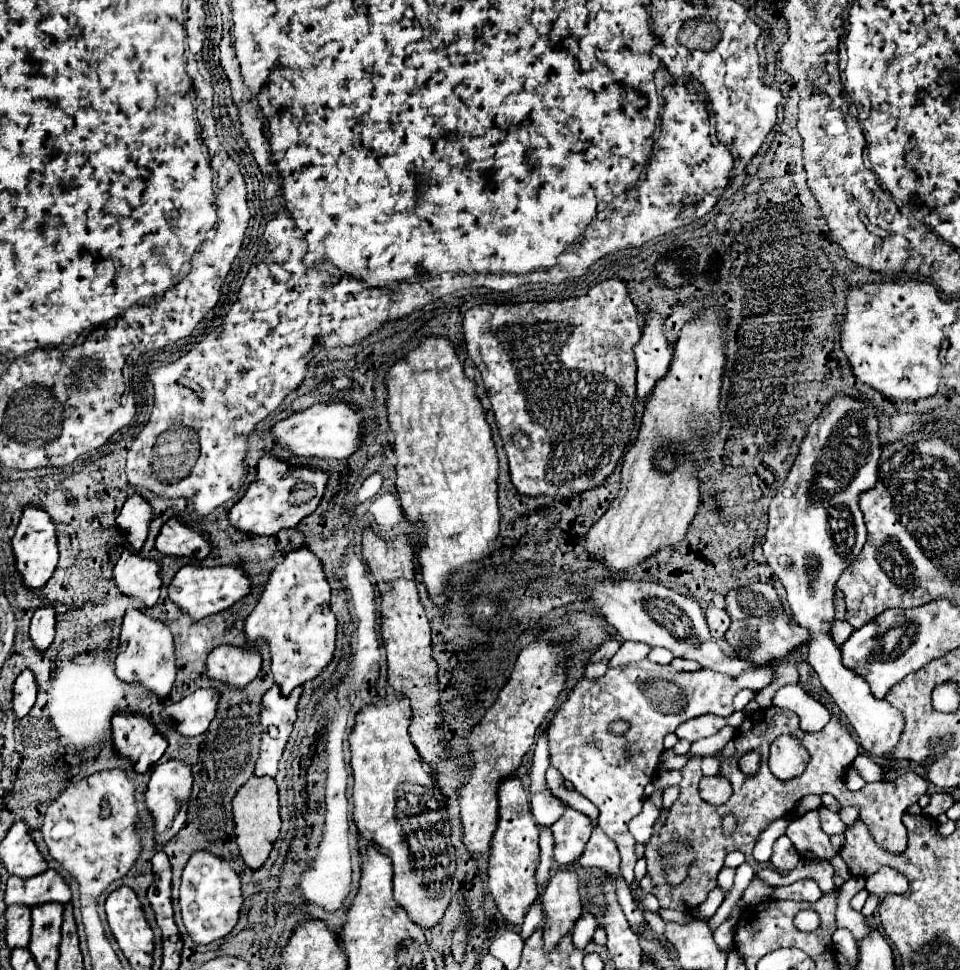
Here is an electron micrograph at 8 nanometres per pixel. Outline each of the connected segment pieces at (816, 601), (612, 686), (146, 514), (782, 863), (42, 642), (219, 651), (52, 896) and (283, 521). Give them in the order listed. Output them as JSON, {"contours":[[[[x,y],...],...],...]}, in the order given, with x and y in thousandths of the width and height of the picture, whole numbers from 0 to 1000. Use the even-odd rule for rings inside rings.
{"contours":[[[[880,406],[866,408],[859,414],[855,427],[843,437],[843,443],[834,456],[830,474],[822,485],[822,491],[811,501],[807,513],[801,520],[801,540],[799,540],[799,555],[795,561],[795,573],[799,577],[799,584],[818,604],[820,621],[826,631],[826,639],[843,652],[841,682],[851,693],[866,722],[874,728],[882,744],[889,748],[895,761],[895,767],[907,777],[922,781],[936,765],[936,759],[943,746],[941,736],[932,732],[924,722],[911,722],[905,711],[905,705],[891,693],[878,689],[876,670],[866,660],[866,643],[870,639],[870,621],[868,621],[870,600],[874,598],[876,590],[884,581],[889,581],[889,577],[893,577],[901,561],[903,546],[901,546],[899,530],[895,526],[895,509],[901,507],[903,503],[909,503],[914,495],[916,472],[918,472],[918,456],[916,456],[916,431],[911,429],[911,423],[903,414],[880,408]]],[[[668,680],[655,687],[634,689],[630,697],[620,703],[603,703],[593,713],[591,722],[578,730],[570,751],[574,788],[599,810],[599,814],[624,833],[622,849],[643,870],[647,880],[647,901],[653,909],[659,907],[659,893],[664,889],[661,866],[655,860],[653,849],[668,837],[670,812],[680,804],[693,773],[691,761],[697,755],[703,755],[714,742],[732,736],[759,738],[764,734],[761,722],[770,709],[791,713],[799,703],[803,703],[799,691],[778,693],[764,701],[741,691],[705,693],[699,687]],[[641,742],[653,744],[655,753],[647,759],[639,757],[634,748]],[[614,761],[620,763],[618,769],[614,769]],[[653,769],[659,773],[657,781],[651,781],[649,777]]],[[[139,509],[136,513],[132,513],[132,518],[126,524],[126,530],[122,532],[120,540],[124,546],[132,551],[132,559],[141,569],[147,567],[153,555],[157,534],[159,534],[159,526],[145,509]]],[[[811,862],[805,872],[805,882],[803,882],[805,895],[811,899],[822,899],[830,893],[830,889],[832,889],[832,878],[828,878],[824,866],[820,862]]],[[[55,625],[41,627],[32,637],[32,649],[30,649],[32,662],[39,672],[47,672],[57,656],[57,629]]],[[[228,666],[216,676],[216,699],[243,709],[257,707],[272,689],[272,676],[245,666]]],[[[51,895],[49,899],[34,903],[34,905],[11,903],[7,907],[7,918],[5,918],[7,934],[11,934],[11,932],[39,934],[45,930],[70,932],[72,928],[74,928],[72,913],[55,895]]],[[[274,470],[270,474],[266,495],[257,501],[253,513],[245,518],[245,522],[239,526],[239,540],[247,544],[249,548],[261,548],[268,553],[284,553],[291,546],[307,544],[318,532],[322,532],[330,524],[339,505],[339,497],[341,497],[339,487],[330,487],[324,482],[307,482],[289,474],[286,470]],[[311,497],[324,499],[328,503],[328,513],[314,518],[314,520],[303,520],[301,511]]]]}

